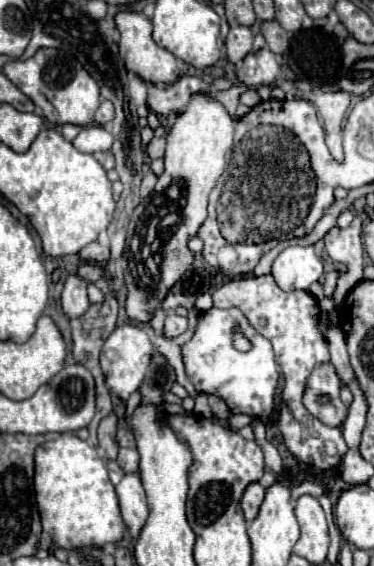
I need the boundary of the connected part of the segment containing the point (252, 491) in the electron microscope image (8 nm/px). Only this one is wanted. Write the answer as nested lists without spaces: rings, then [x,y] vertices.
[[[253,483],[253,485],[247,487],[247,491],[245,491],[243,499],[241,499],[241,507],[243,507],[247,523],[251,523],[257,517],[263,499],[265,499],[265,489],[259,483]]]

